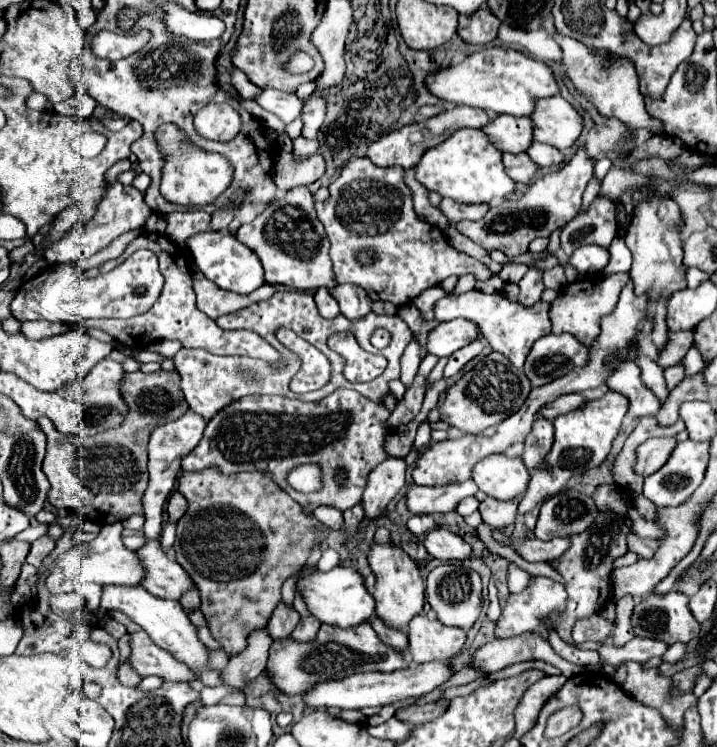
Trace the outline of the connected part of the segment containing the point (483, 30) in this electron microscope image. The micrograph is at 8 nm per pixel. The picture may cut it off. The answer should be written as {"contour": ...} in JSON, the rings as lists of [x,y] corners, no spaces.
{"contour":[[[479,9],[479,13],[473,15],[461,15],[459,17],[459,37],[473,45],[487,45],[497,37],[501,21],[487,9]]]}

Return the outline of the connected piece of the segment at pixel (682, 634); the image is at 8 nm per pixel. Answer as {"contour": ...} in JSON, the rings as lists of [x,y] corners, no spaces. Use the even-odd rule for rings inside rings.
{"contour":[[[669,591],[665,595],[649,595],[645,601],[637,603],[631,617],[635,635],[639,637],[653,637],[659,641],[665,641],[667,645],[673,643],[689,643],[693,637],[699,635],[699,623],[689,611],[689,597],[677,591]],[[641,631],[641,633],[637,633]]]}

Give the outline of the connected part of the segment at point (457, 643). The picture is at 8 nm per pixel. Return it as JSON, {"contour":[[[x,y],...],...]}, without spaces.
{"contour":[[[417,615],[409,625],[409,653],[415,663],[451,659],[465,645],[465,631]]]}

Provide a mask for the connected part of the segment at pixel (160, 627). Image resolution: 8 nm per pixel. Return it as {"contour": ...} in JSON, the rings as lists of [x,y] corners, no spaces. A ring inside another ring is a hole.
{"contour":[[[107,585],[103,589],[103,595],[101,595],[101,605],[105,609],[123,611],[125,615],[129,615],[137,625],[141,625],[149,633],[149,637],[153,639],[153,643],[157,647],[169,651],[177,661],[185,663],[193,673],[197,673],[201,677],[201,681],[207,687],[225,685],[223,683],[223,673],[209,667],[209,649],[201,643],[201,639],[197,635],[197,627],[189,621],[187,613],[181,609],[179,601],[167,601],[167,599],[153,597],[145,587],[123,587],[123,585],[115,587],[115,585]]]}

